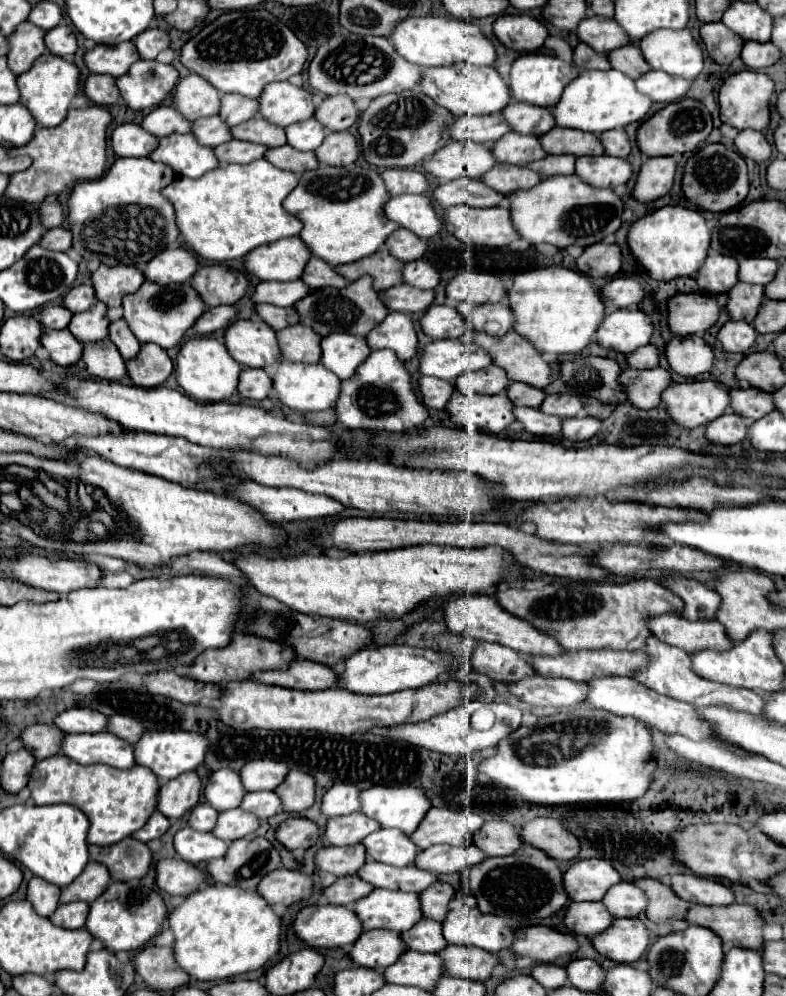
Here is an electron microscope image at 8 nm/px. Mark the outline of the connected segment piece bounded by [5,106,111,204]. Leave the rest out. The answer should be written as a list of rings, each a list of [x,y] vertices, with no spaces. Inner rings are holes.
[[[89,106],[79,110],[69,110],[67,118],[55,128],[37,128],[27,146],[11,148],[9,155],[29,156],[33,160],[31,168],[9,176],[5,190],[7,198],[39,204],[45,196],[59,194],[67,186],[83,180],[97,180],[105,172],[105,130],[111,122],[111,114],[105,108]]]

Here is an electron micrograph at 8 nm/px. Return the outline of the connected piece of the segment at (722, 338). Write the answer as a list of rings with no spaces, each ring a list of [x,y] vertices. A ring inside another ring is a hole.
[[[729,320],[717,332],[717,340],[721,342],[725,352],[741,352],[741,354],[745,354],[755,344],[755,338],[757,338],[757,332],[747,322]]]

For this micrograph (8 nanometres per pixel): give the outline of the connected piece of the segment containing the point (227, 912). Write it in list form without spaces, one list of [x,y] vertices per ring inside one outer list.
[[[207,886],[189,894],[171,914],[169,928],[175,934],[173,954],[177,964],[195,980],[225,980],[269,964],[279,952],[281,920],[257,892],[245,892],[237,886]]]

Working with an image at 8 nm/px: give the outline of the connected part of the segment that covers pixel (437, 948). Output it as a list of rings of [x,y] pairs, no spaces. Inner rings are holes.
[[[421,918],[411,930],[403,932],[401,938],[409,950],[419,950],[419,952],[441,952],[447,946],[441,922],[427,918]]]

